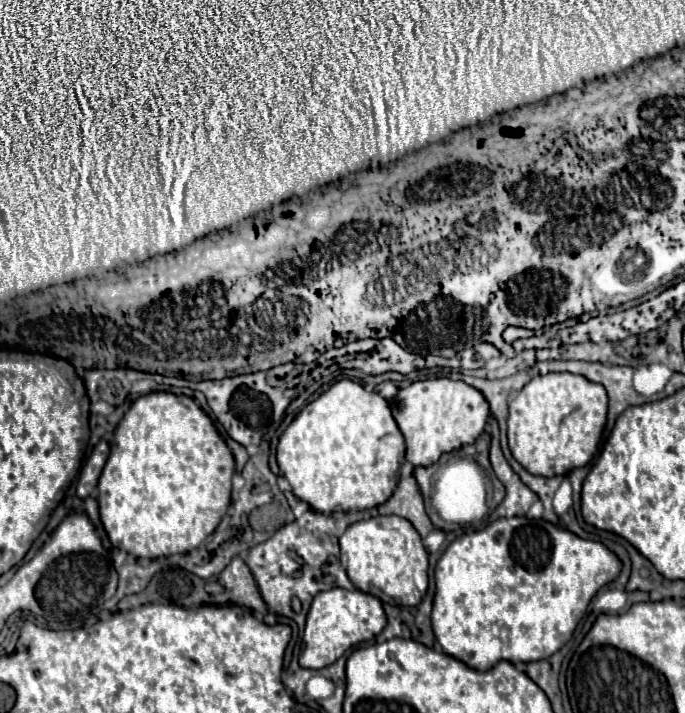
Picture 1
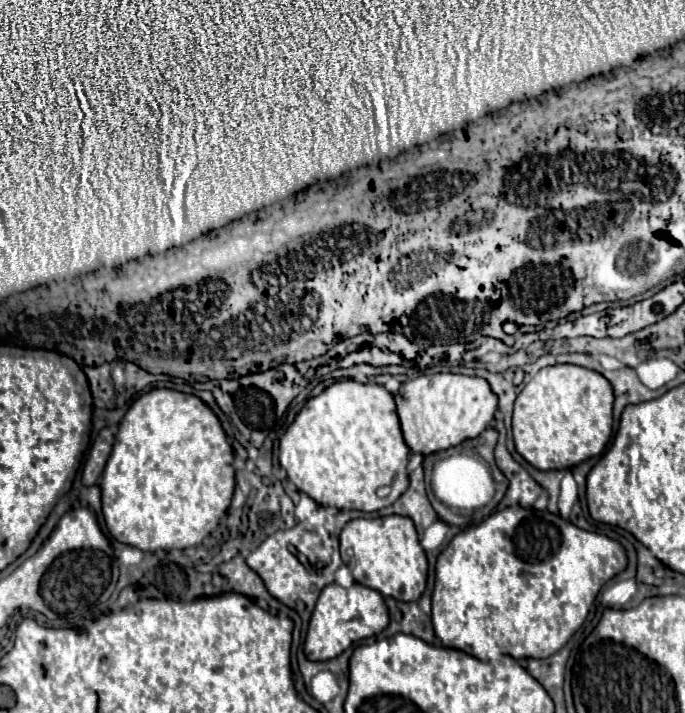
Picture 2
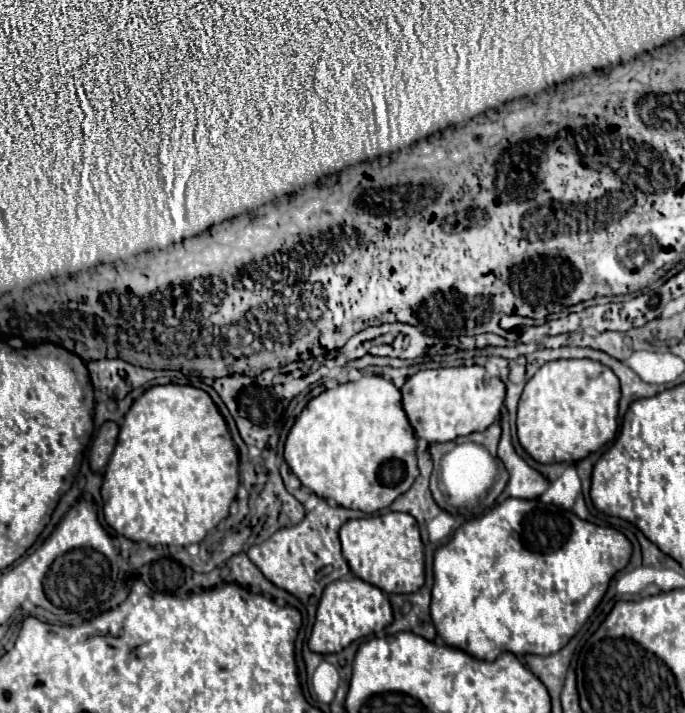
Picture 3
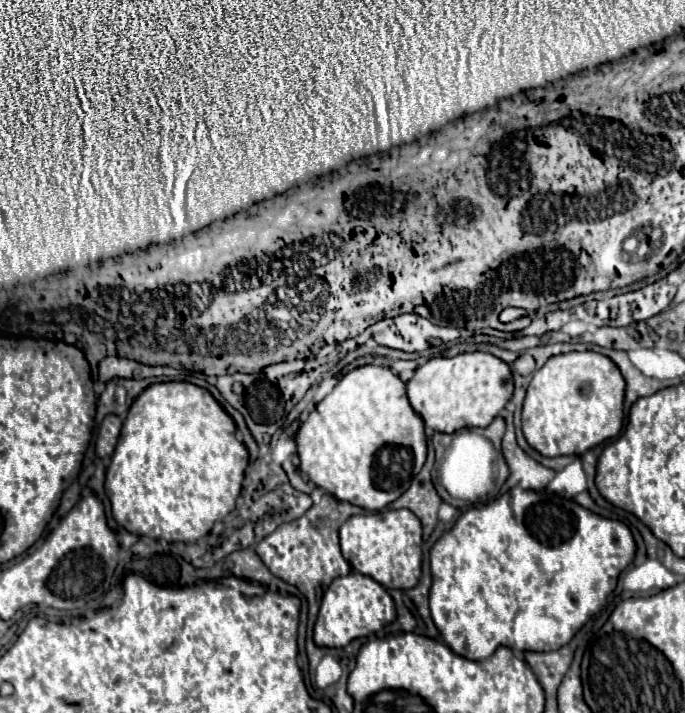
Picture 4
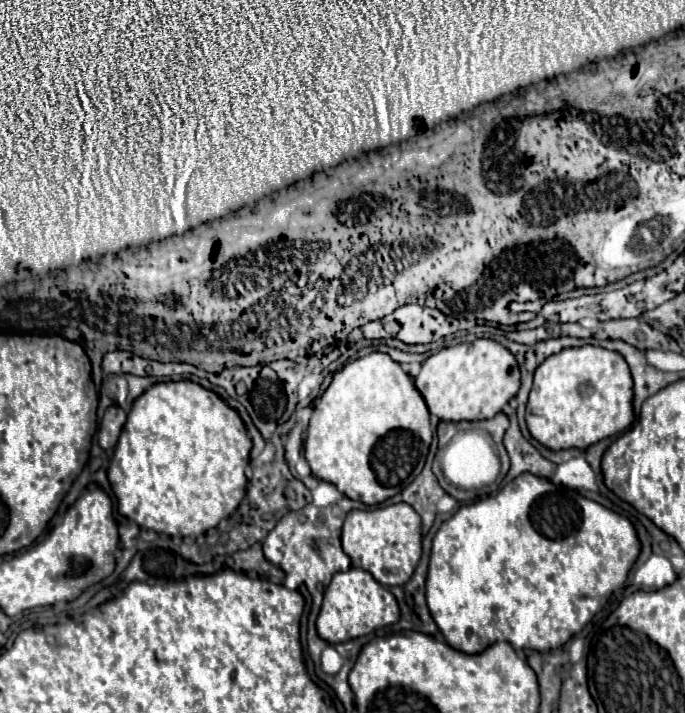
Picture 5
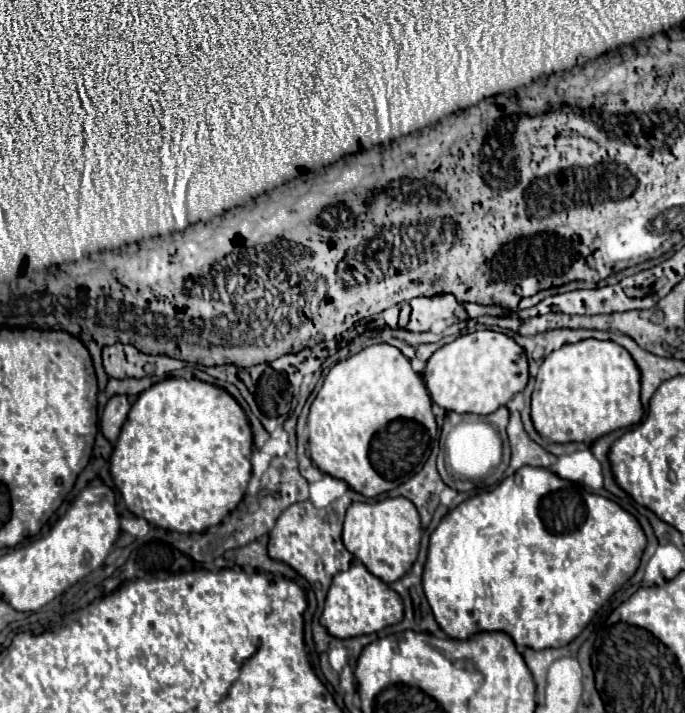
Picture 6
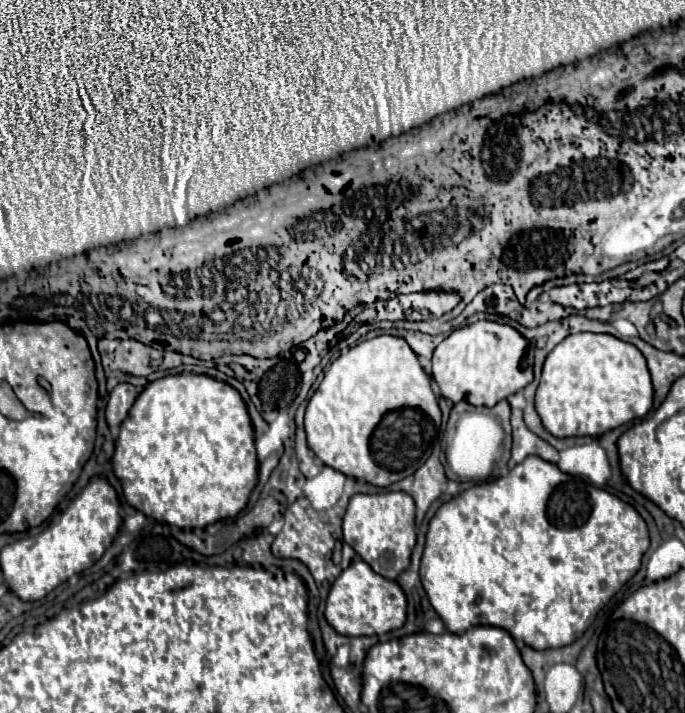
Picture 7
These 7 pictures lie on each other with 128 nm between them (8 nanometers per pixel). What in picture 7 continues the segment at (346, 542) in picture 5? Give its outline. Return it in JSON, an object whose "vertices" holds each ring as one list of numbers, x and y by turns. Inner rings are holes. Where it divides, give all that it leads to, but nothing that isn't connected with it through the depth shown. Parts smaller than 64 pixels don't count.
{"vertices":[[386,492,370,496,356,494,352,496,344,514,344,542,348,542,376,574,388,580,396,580,398,574,410,566,410,554,416,546,414,510,414,500,406,492]]}

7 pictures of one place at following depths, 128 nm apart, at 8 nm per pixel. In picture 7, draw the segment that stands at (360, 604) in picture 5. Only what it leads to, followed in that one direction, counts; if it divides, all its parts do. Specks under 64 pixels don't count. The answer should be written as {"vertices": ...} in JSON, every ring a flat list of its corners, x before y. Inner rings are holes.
{"vertices":[[356,558,352,564,334,580,324,612,328,624,344,636,374,636,396,628,406,622,406,596,402,588,376,574,364,560]]}

